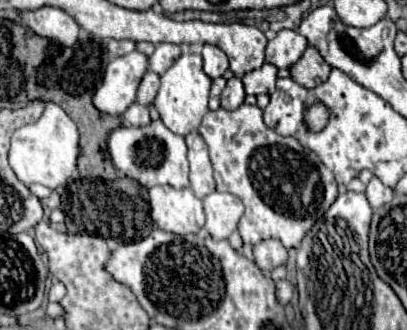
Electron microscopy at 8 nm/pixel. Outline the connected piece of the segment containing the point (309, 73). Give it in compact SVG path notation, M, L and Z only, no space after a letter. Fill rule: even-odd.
M307 46L299 62L295 62L289 70L291 70L291 78L305 88L315 88L317 86L315 78L327 80L331 74L331 66L323 60L319 50L315 50L313 46Z

